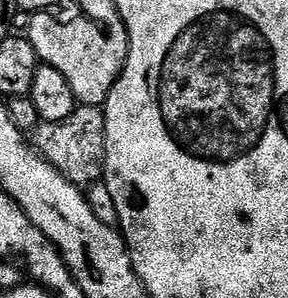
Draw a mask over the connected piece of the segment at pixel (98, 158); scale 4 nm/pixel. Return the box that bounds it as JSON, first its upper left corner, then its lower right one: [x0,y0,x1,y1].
[33,105,105,189]

